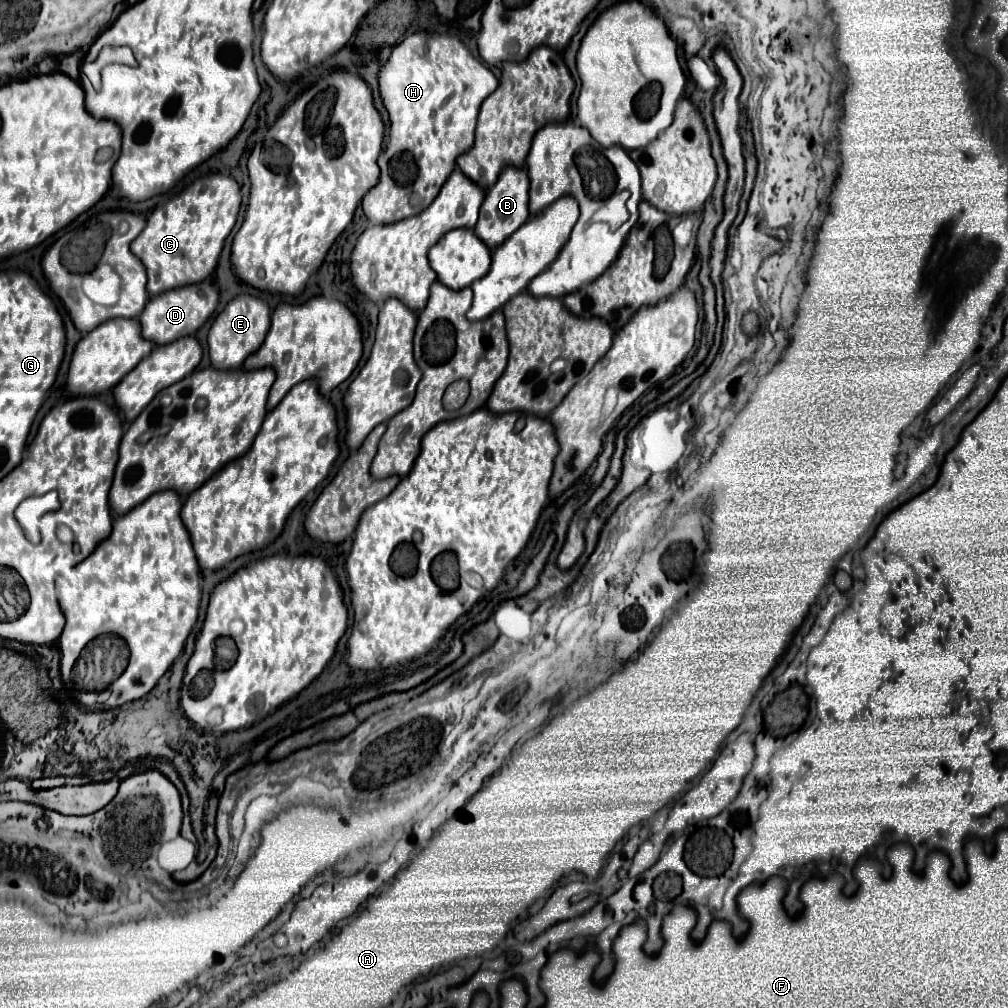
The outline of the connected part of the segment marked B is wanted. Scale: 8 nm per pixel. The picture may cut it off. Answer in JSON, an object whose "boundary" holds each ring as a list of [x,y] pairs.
{"boundary":[[[506,166],[500,172],[496,184],[486,190],[484,202],[480,206],[480,218],[478,218],[476,226],[474,226],[474,232],[490,248],[496,248],[502,240],[506,240],[518,226],[522,226],[530,218],[528,188],[530,188],[530,180],[528,180],[526,168],[522,168],[522,166]]]}

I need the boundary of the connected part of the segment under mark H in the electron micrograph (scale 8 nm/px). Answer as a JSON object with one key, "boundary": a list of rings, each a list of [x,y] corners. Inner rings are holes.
{"boundary":[[[414,32],[396,44],[388,56],[388,62],[380,68],[380,94],[390,114],[390,134],[382,156],[378,158],[380,178],[374,188],[362,200],[362,208],[370,222],[390,224],[420,214],[440,192],[442,184],[456,166],[456,158],[474,144],[474,128],[482,100],[494,92],[498,78],[480,60],[476,60],[466,44],[448,34]]]}

